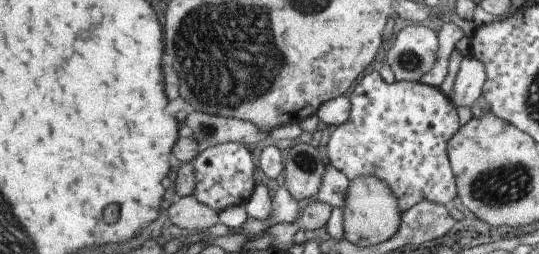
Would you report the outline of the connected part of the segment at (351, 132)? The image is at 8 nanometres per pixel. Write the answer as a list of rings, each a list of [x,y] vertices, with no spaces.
[[[374,70],[359,79],[347,98],[350,104],[349,116],[330,132],[322,153],[327,157],[328,165],[349,181],[357,177],[377,177],[391,191],[401,213],[422,200],[443,206],[451,205],[457,191],[447,158],[446,142],[460,125],[455,107],[444,94],[436,87],[419,82],[394,81],[387,84]]]

